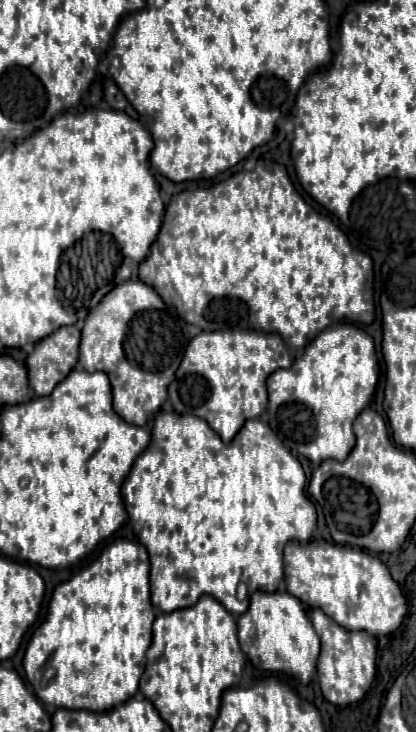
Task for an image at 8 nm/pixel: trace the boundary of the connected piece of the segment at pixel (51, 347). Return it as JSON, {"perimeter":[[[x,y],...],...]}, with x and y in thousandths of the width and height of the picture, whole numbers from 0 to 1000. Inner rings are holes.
{"perimeter":[[[183,444],[144,447],[130,458],[96,463],[63,490],[67,523],[82,540],[111,542],[168,510],[188,493],[192,449]]]}

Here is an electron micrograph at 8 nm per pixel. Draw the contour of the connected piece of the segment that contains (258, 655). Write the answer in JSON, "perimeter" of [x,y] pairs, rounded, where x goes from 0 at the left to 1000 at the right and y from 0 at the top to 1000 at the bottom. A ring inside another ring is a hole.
{"perimeter":[[[615,807],[601,813],[596,835],[572,843],[572,873],[582,889],[611,906],[615,914],[673,917],[707,922],[726,933],[740,933],[760,919],[769,895],[769,873],[736,840],[736,832],[692,807]]]}

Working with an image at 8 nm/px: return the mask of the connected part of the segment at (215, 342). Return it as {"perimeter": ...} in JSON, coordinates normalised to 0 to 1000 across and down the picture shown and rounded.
{"perimeter":[[[486,452],[447,474],[447,485],[423,507],[423,520],[409,526],[409,548],[428,564],[452,564],[490,572],[553,605],[591,572],[620,570],[639,551],[639,518],[663,504],[702,499],[702,488],[663,455],[630,452]]]}

